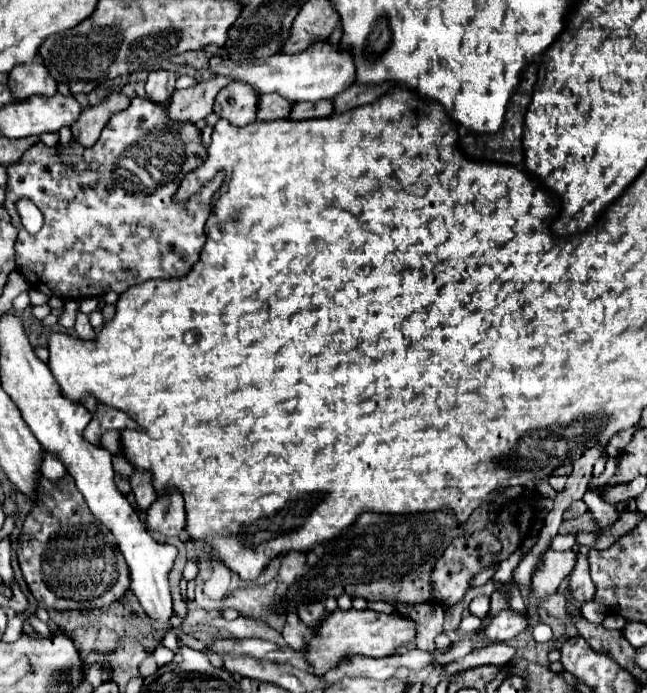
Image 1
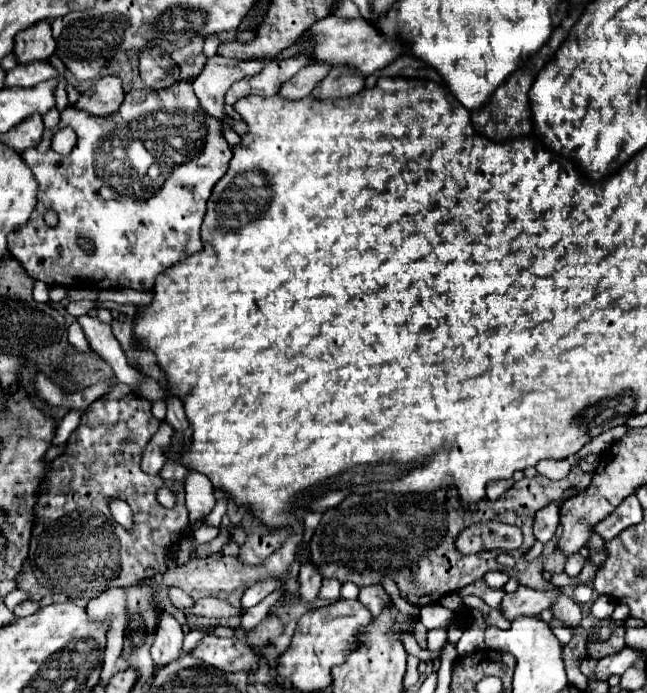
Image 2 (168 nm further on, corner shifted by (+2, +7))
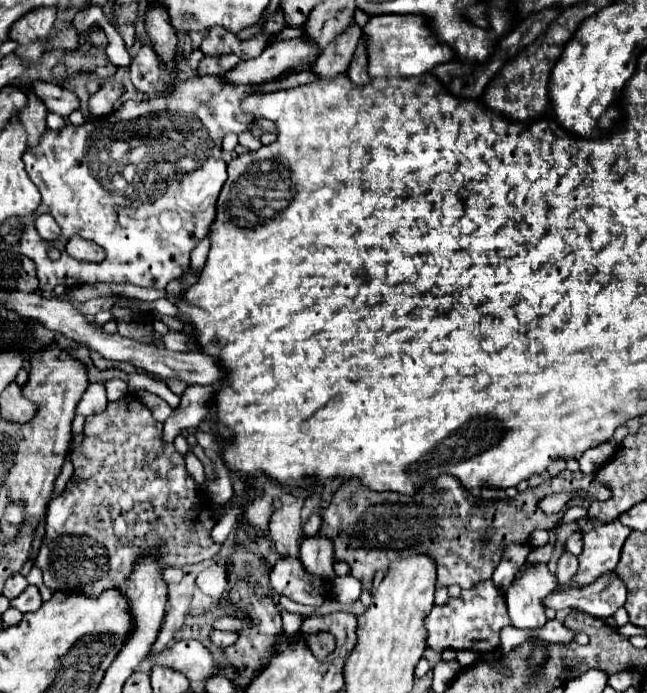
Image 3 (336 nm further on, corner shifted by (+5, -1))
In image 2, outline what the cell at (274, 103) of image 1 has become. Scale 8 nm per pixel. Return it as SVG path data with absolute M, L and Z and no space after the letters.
M307 64L289 82L285 82L279 96L283 96L283 98L307 98L311 94L311 90L317 86L317 82L321 82L325 78L325 74L329 74L329 66L309 66Z

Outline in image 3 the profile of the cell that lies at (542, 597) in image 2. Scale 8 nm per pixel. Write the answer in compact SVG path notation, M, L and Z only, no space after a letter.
M604 574L598 578L598 582L582 586L582 588L562 588L560 592L548 594L544 598L544 608L562 610L562 608L574 608L588 612L596 618L608 618L612 616L620 606L626 602L626 586L616 574Z

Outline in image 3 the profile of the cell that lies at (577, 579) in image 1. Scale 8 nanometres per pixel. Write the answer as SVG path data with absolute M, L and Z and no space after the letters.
M564 552L564 556L558 560L558 568L556 568L556 578L562 586L570 586L572 578L578 570L578 558L570 552Z

